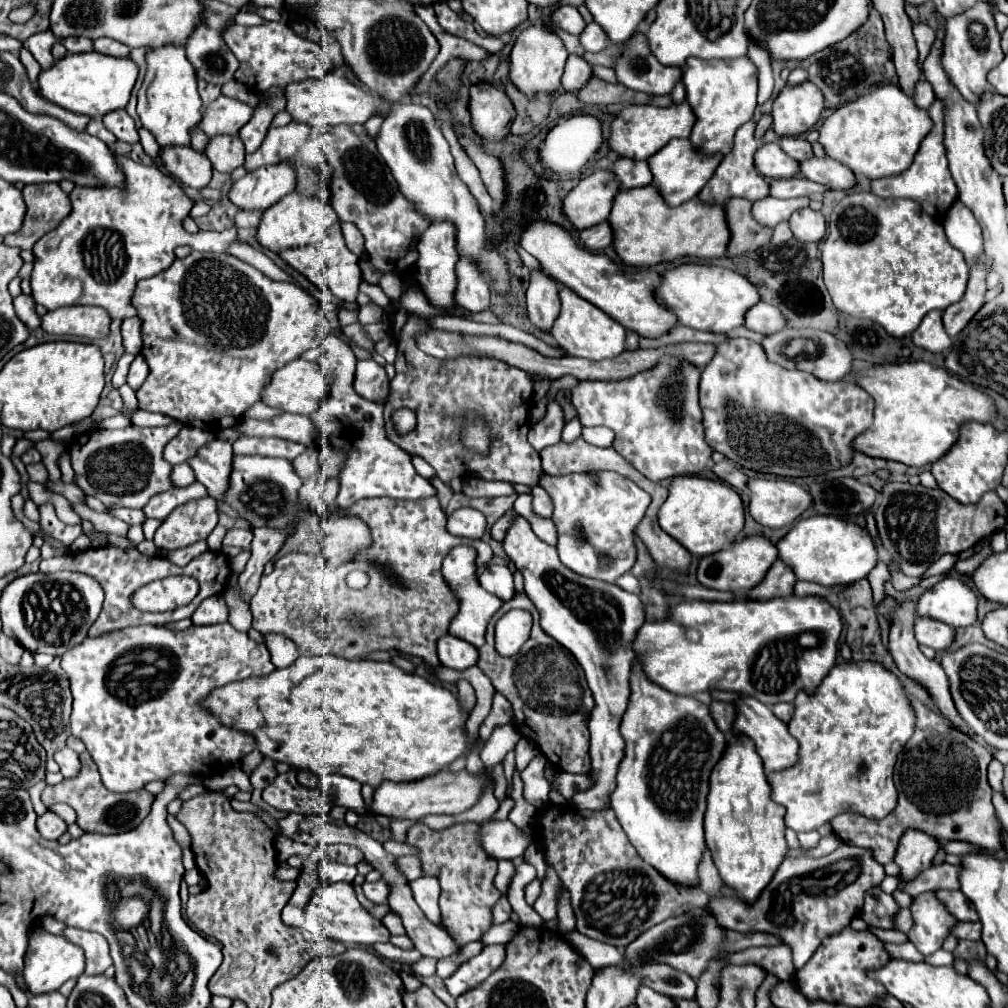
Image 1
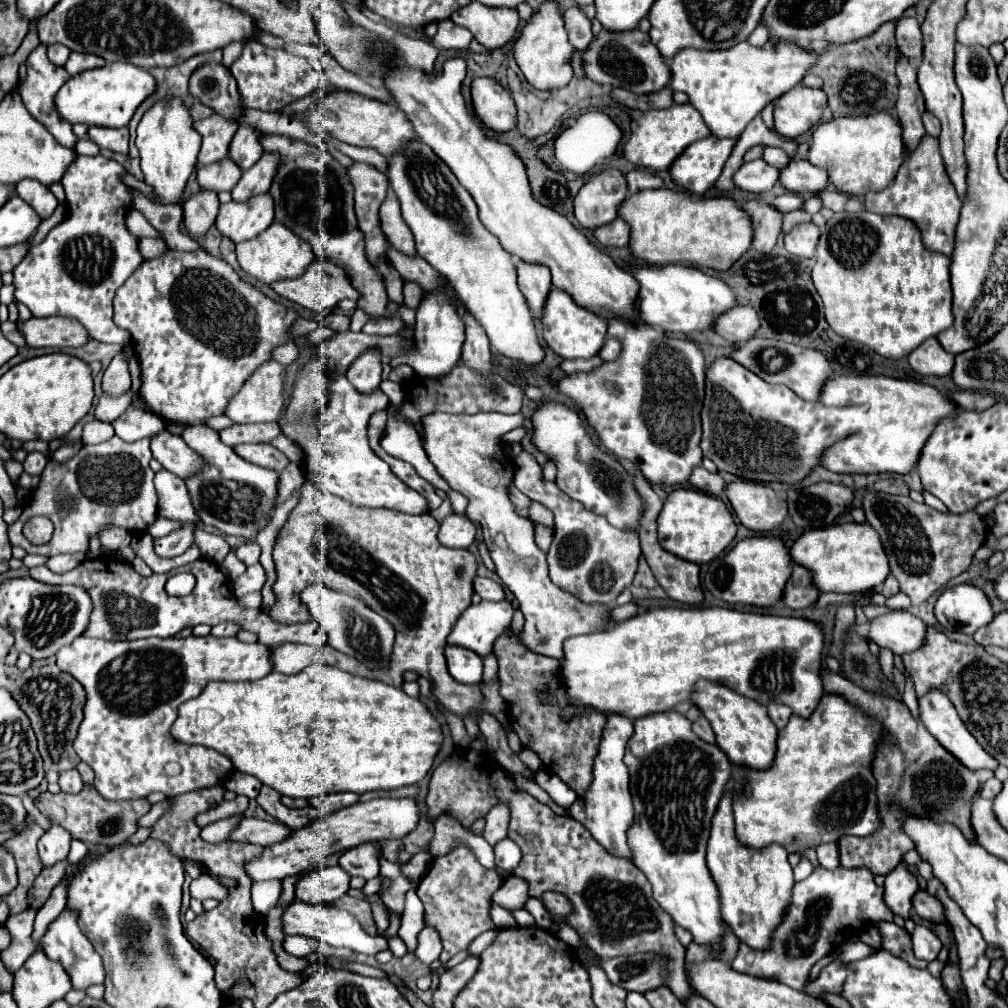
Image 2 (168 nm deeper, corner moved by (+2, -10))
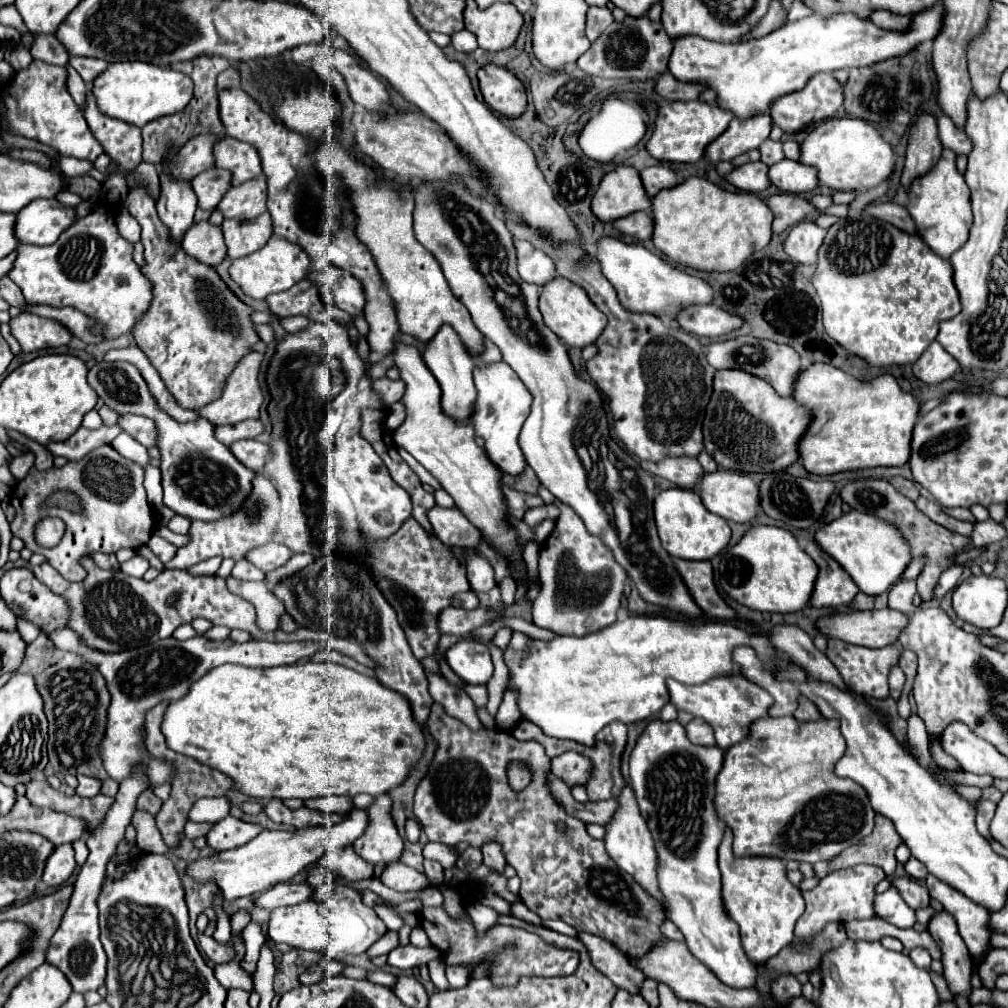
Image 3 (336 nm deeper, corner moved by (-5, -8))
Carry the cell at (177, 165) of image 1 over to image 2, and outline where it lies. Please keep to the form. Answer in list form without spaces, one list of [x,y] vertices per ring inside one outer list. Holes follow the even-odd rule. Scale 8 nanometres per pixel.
[[[200,189],[184,203],[184,221],[186,229],[194,235],[204,235],[216,219],[218,213],[218,195],[208,189]]]

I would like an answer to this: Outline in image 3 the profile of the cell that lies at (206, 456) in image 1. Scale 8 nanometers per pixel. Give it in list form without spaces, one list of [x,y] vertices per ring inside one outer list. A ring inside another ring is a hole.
[[[119,415],[117,425],[145,447],[155,447],[155,423],[139,415]]]

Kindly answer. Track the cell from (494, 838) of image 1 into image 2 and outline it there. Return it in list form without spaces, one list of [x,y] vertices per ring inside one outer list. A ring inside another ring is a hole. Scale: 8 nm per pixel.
[[[502,839],[500,843],[494,845],[494,853],[496,853],[496,861],[498,867],[504,871],[514,871],[520,863],[520,849],[512,839]]]

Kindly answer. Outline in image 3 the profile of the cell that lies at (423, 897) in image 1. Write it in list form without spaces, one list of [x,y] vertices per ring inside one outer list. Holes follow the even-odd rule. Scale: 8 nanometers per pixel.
[[[435,959],[429,963],[429,973],[431,973],[431,981],[439,991],[449,991],[449,981],[445,977],[445,963],[441,959]]]

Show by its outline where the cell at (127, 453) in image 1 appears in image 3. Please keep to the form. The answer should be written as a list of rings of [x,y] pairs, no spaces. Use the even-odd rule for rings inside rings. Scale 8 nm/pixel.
[[[103,445],[91,453],[87,453],[81,461],[69,461],[65,467],[57,469],[51,467],[47,471],[37,471],[37,469],[29,469],[29,473],[25,475],[25,479],[21,479],[13,489],[11,489],[11,497],[9,497],[11,505],[15,507],[15,519],[11,521],[11,531],[13,535],[17,535],[19,539],[25,541],[25,545],[33,551],[33,553],[41,553],[47,563],[51,563],[67,581],[83,581],[85,579],[85,569],[79,567],[79,555],[83,553],[117,553],[119,549],[139,549],[147,543],[147,539],[153,535],[153,527],[155,527],[155,513],[151,509],[151,505],[147,503],[147,495],[143,489],[143,469],[121,457],[111,445]],[[55,489],[69,489],[75,491],[85,505],[85,511],[79,515],[71,515],[71,511],[39,511],[39,503],[43,503],[43,499],[47,495],[51,495],[51,491]],[[43,517],[59,517],[65,521],[67,531],[61,539],[59,545],[47,549],[47,547],[39,547],[37,541],[33,539],[33,525],[39,523]]]

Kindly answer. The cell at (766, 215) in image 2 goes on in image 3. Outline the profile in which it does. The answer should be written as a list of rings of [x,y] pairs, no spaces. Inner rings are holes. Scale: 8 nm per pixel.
[[[779,193],[767,199],[767,205],[775,211],[775,223],[773,231],[783,233],[785,229],[797,225],[799,221],[807,219],[817,209],[803,197],[803,195],[791,195],[791,193]]]

